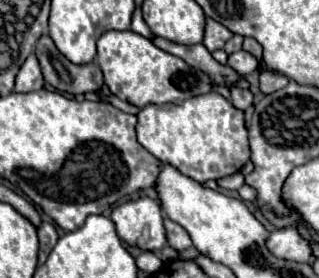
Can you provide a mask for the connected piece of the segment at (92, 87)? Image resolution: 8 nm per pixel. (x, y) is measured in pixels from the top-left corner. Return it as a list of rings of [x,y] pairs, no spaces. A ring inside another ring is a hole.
[[[42,35],[34,47],[42,75],[56,91],[80,95],[86,91],[98,91],[104,85],[102,71],[96,63],[76,65],[68,61],[54,45],[50,35]]]

